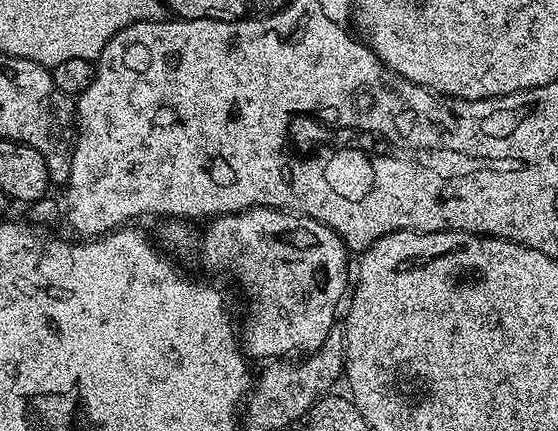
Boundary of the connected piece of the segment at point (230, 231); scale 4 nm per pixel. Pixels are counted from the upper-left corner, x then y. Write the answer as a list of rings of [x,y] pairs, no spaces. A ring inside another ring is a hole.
[[[258,206],[246,208],[243,212],[217,215],[208,219],[206,224],[207,229],[204,230],[203,237],[199,240],[200,262],[211,272],[227,271],[243,287],[243,292],[247,295],[247,304],[251,307],[251,316],[245,317],[243,324],[241,320],[241,347],[248,357],[260,356],[263,362],[271,362],[276,358],[291,358],[296,354],[315,352],[327,341],[327,336],[336,327],[335,311],[339,308],[339,299],[342,298],[343,291],[345,291],[345,296],[349,288],[349,280],[347,284],[347,255],[349,255],[349,249],[344,244],[343,239],[332,228],[325,226],[319,220],[314,220],[312,216],[301,216],[297,212],[282,208],[260,208]]]

